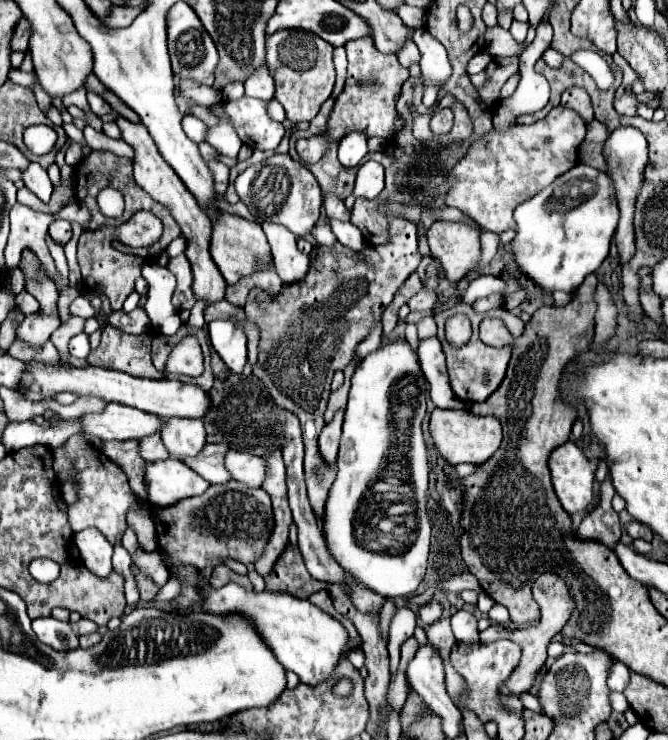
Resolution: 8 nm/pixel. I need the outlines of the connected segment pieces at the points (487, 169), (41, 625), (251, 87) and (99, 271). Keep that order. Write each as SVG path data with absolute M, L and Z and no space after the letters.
M564 106L552 108L546 118L530 126L516 124L508 130L494 128L478 138L460 164L454 166L454 172L450 172L446 204L462 210L482 230L500 234L514 228L512 212L516 206L578 164L578 148L584 142L584 136L584 120Z
M36 618L32 620L32 630L40 642L52 646L54 650L72 650L78 648L78 634L70 628L68 622L56 618Z
M262 66L262 70L260 70L258 74L250 76L250 78L244 82L244 88L246 88L246 96L270 100L272 94L274 94L274 80L272 80L272 76L268 74L268 68Z
M104 227L94 231L84 231L78 240L78 261L81 266L83 281L86 286L90 286L94 292L104 292L110 300L112 310L120 310L124 300L128 298L130 292L134 292L134 282L142 272L144 260L140 256L132 254L122 254L112 248L112 240L116 236L116 228Z

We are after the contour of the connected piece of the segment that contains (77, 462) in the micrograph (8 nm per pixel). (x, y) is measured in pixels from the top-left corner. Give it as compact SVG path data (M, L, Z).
M70 436L64 446L54 448L54 472L60 482L66 482L68 478L74 480L78 500L68 506L68 521L73 533L94 526L98 528L112 544L116 544L124 530L126 530L126 512L130 510L130 504L134 504L134 494L130 492L128 480L124 470L112 462L108 456L104 456L94 444L88 444L84 436Z

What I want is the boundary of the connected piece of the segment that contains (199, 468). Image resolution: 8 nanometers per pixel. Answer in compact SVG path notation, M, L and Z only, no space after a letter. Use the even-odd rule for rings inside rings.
M206 444L196 456L180 458L186 466L190 466L196 474L206 478L210 484L224 484L230 480L224 468L224 454L228 446L224 444Z

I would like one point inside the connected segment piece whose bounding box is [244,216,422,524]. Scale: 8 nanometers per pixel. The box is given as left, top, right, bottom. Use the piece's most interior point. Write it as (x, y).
(308, 332)

